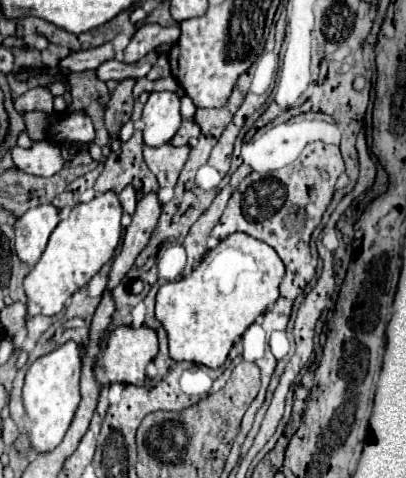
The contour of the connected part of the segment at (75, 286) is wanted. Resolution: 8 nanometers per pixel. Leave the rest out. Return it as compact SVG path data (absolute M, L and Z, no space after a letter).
M115 192L95 196L91 202L77 204L71 214L57 224L41 260L27 274L23 288L27 294L27 316L49 314L55 316L63 310L73 292L81 290L101 268L107 264L121 238L121 204Z

